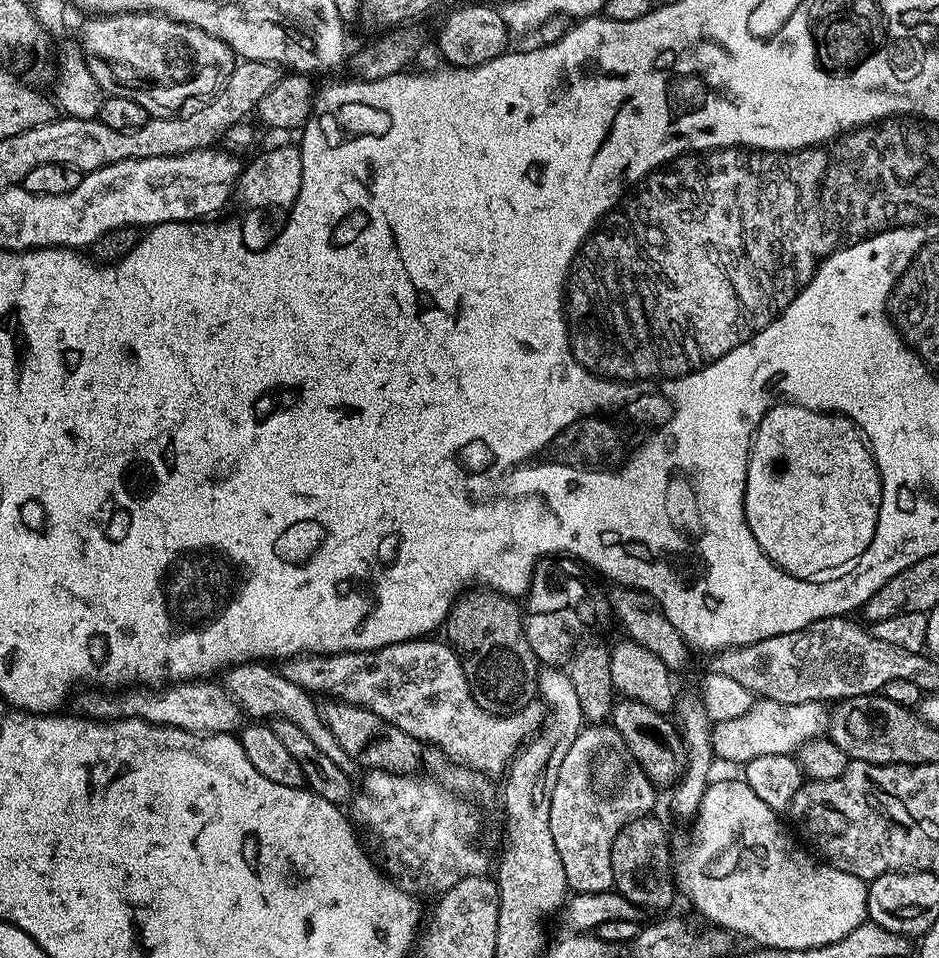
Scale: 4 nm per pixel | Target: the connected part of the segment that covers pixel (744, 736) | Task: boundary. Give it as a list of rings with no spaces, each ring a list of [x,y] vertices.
[[[760,698],[750,710],[746,710],[746,714],[712,724],[712,751],[719,759],[721,756],[737,766],[748,764],[754,758],[762,758],[762,754],[787,756],[806,742],[823,737],[828,730],[829,715],[829,709],[820,702],[787,704]]]

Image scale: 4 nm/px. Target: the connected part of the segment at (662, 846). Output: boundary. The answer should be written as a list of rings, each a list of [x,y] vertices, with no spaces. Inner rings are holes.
[[[656,814],[634,818],[614,838],[612,847],[612,882],[615,891],[630,898],[641,910],[668,908],[678,896],[673,876],[673,845],[668,845],[668,828]]]

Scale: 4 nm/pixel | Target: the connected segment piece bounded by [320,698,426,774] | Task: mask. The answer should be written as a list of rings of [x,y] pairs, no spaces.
[[[328,698],[320,704],[320,716],[324,724],[336,738],[338,744],[357,765],[364,765],[370,770],[416,774],[421,771],[420,759],[426,751],[425,745],[415,740],[410,734],[398,730],[386,718],[378,718],[374,710],[366,710],[357,704],[347,704],[345,700]]]

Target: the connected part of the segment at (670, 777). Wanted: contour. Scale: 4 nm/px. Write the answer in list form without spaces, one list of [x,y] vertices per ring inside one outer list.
[[[620,698],[613,703],[612,715],[610,717],[611,727],[618,730],[618,734],[622,738],[622,742],[626,742],[626,746],[634,758],[647,772],[653,784],[657,786],[672,786],[679,781],[684,774],[684,746],[680,739],[680,729],[669,717],[662,712],[650,710],[650,706],[646,706],[637,700]]]

